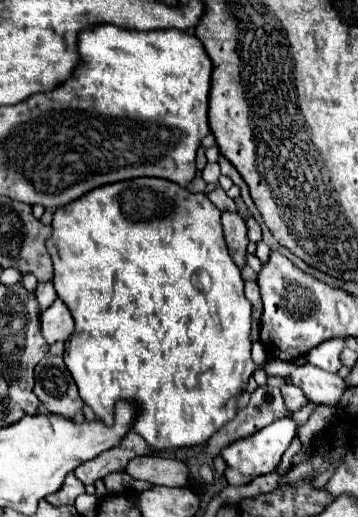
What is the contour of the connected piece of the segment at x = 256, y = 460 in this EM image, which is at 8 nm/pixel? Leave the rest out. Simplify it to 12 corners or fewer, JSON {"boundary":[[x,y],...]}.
{"boundary":[[282,418],[230,444],[226,480],[232,486],[274,472],[296,438]]}

